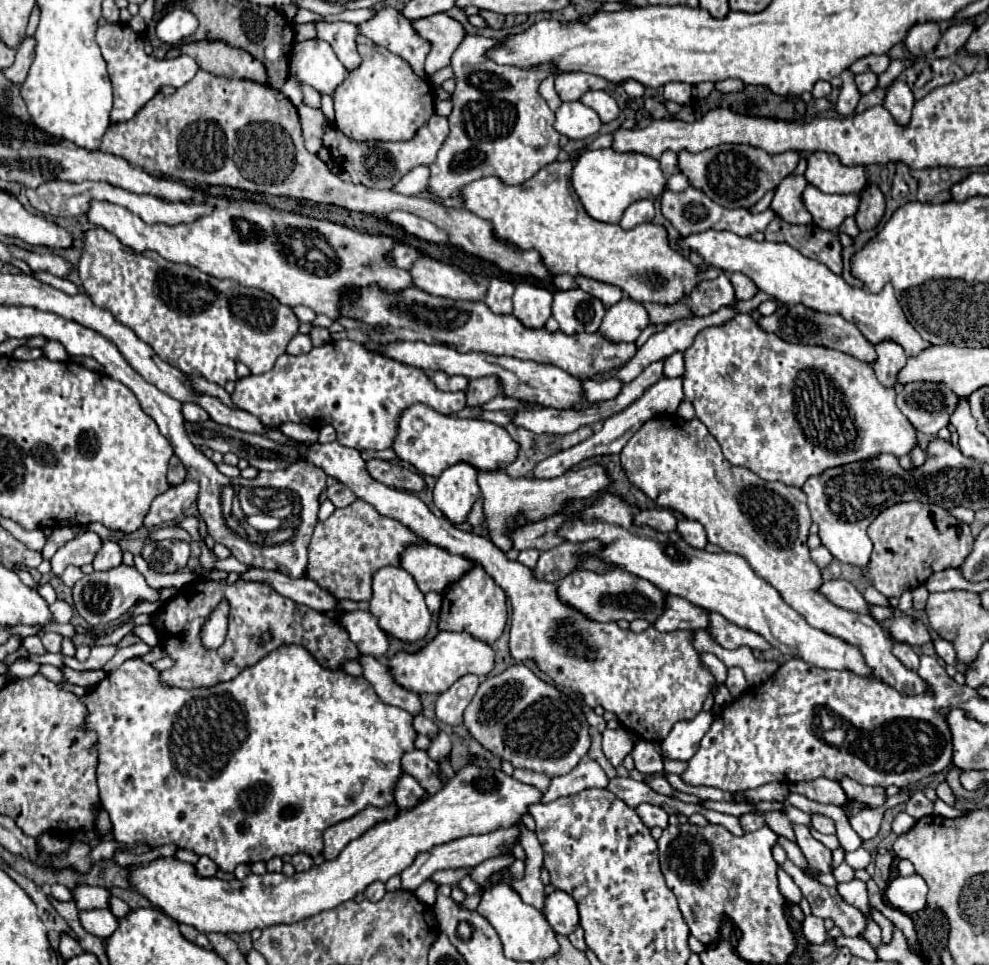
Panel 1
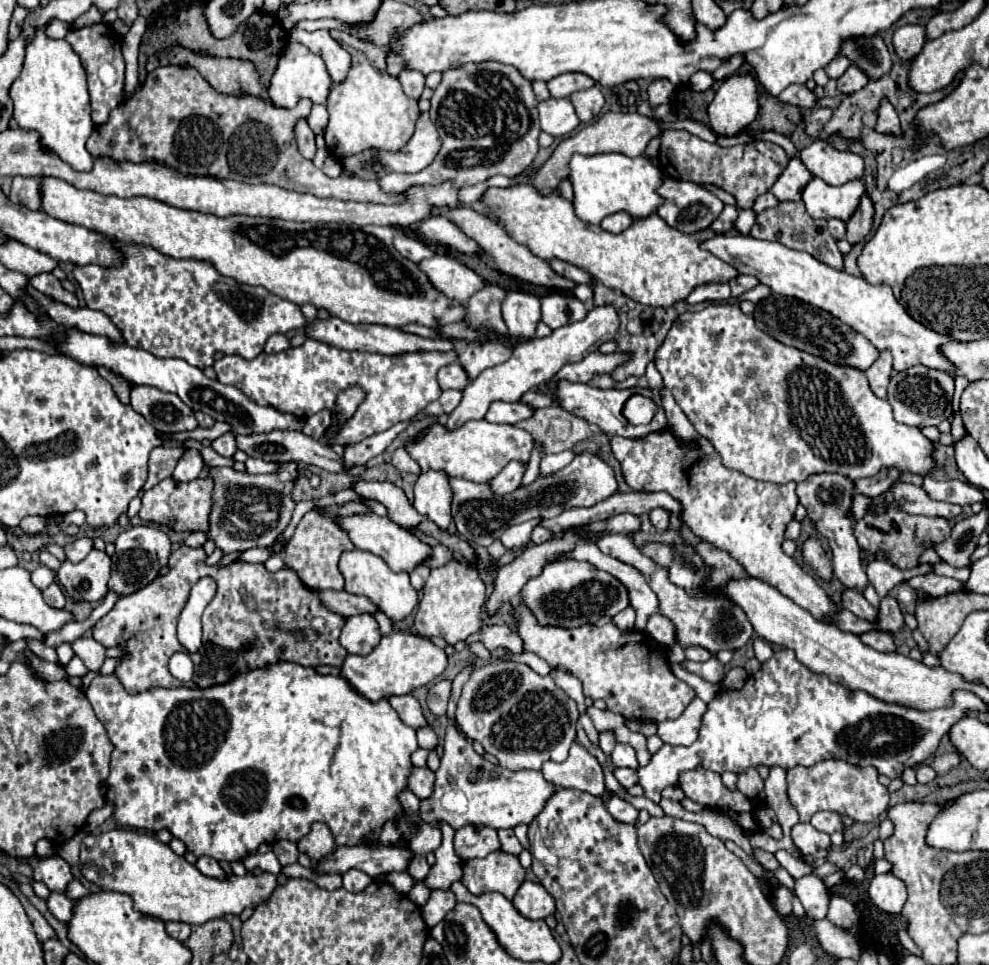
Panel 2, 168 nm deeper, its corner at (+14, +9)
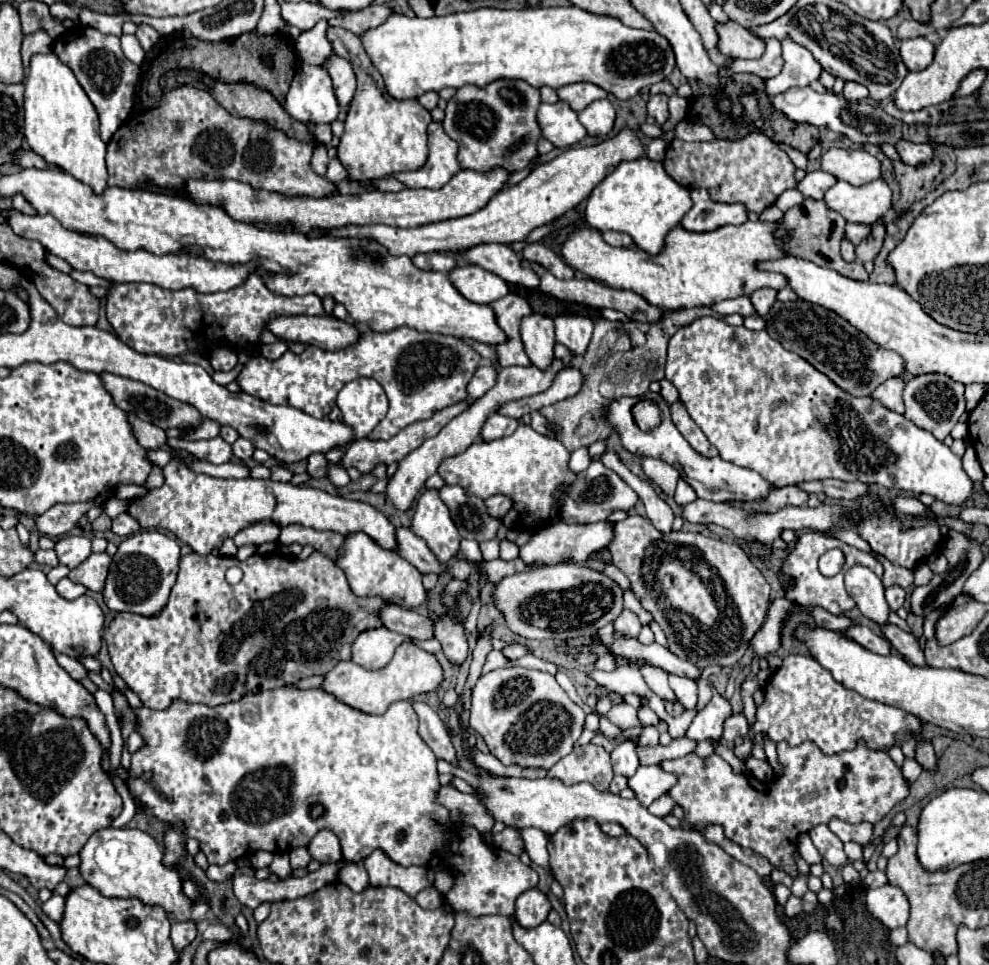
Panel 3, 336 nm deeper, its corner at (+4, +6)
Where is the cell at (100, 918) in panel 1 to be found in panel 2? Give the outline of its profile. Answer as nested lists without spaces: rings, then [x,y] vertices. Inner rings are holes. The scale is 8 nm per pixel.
[[[59,892],[49,894],[47,908],[61,922],[69,922],[69,916],[73,916],[73,900],[67,898],[65,894],[59,894]]]

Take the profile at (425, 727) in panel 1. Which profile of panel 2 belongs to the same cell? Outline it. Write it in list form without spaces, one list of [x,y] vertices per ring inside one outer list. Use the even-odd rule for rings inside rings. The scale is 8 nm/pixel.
[[[427,726],[427,728],[421,728],[421,732],[417,732],[417,738],[419,738],[419,746],[427,752],[433,752],[437,750],[437,736],[435,732]]]

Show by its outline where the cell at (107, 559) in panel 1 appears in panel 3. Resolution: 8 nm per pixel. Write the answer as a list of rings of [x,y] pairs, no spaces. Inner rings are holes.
[[[63,537],[55,545],[55,553],[61,561],[61,565],[67,565],[69,569],[77,567],[91,555],[91,541],[87,537]]]

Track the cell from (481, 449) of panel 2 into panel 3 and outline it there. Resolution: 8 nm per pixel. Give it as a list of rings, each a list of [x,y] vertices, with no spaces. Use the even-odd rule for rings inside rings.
[[[519,425],[517,431],[503,439],[493,441],[475,441],[463,453],[443,459],[439,465],[439,475],[447,485],[461,485],[469,493],[487,499],[489,495],[509,495],[513,505],[519,511],[519,529],[535,529],[535,521],[549,521],[549,509],[553,505],[553,489],[559,483],[571,485],[575,473],[567,469],[569,451],[561,445],[561,441],[545,437],[533,431],[529,425]]]

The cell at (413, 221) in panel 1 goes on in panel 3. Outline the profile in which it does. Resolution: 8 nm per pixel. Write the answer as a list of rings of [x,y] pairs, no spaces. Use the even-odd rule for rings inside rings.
[[[481,243],[481,245],[475,245],[475,247],[469,247],[469,249],[461,251],[461,255],[469,263],[479,265],[479,267],[499,275],[507,283],[523,285],[523,287],[529,287],[529,289],[539,285],[539,277],[535,275],[535,271],[531,271],[527,267],[521,267],[519,255],[509,245]]]

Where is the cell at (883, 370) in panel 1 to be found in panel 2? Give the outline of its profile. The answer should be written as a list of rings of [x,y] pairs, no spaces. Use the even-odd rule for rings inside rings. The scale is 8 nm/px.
[[[881,352],[877,362],[869,368],[869,372],[865,372],[867,380],[869,380],[869,386],[871,386],[875,396],[879,396],[879,398],[887,396],[887,386],[889,386],[889,380],[891,380],[891,372],[893,372],[891,356],[889,356],[889,352]]]

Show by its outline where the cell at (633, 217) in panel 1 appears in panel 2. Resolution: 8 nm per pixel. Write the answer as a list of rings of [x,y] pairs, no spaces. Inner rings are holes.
[[[617,212],[617,214],[613,214],[613,216],[607,216],[607,218],[601,222],[601,228],[607,230],[607,232],[611,232],[611,234],[619,234],[619,232],[627,230],[631,224],[633,224],[633,222],[631,222],[629,216],[625,216],[625,212]]]

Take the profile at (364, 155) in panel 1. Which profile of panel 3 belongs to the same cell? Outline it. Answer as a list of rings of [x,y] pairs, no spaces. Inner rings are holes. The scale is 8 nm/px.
[[[433,121],[429,125],[429,157],[425,165],[417,171],[395,173],[395,179],[411,189],[439,189],[459,171],[457,143],[443,131],[441,123]]]

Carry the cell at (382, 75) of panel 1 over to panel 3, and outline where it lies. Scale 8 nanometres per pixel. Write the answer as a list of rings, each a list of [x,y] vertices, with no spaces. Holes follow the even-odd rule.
[[[329,27],[327,39],[335,53],[357,63],[357,93],[349,103],[345,133],[337,147],[339,161],[345,165],[351,179],[379,179],[387,177],[395,171],[415,171],[427,161],[427,125],[431,123],[431,115],[425,107],[419,105],[417,99],[389,99],[387,91],[381,91],[383,77],[375,67],[371,67],[371,59],[363,51],[363,43],[357,35],[341,27]]]

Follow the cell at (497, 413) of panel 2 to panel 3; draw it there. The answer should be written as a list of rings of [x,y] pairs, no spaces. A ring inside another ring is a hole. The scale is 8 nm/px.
[[[493,413],[485,421],[485,425],[483,425],[481,439],[491,441],[491,439],[497,439],[497,437],[505,437],[505,435],[511,435],[517,427],[519,427],[519,421],[517,419],[505,417],[505,415],[499,415],[499,413]]]

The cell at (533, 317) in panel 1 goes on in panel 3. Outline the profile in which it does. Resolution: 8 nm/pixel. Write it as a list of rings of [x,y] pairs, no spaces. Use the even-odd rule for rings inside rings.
[[[531,313],[523,317],[521,337],[531,363],[539,369],[549,367],[553,359],[553,345],[555,345],[553,319],[543,313]]]

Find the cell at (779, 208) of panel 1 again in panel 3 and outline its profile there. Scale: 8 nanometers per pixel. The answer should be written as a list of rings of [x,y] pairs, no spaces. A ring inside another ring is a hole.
[[[811,171],[805,175],[803,181],[799,181],[797,185],[797,191],[801,191],[805,197],[811,197],[811,199],[823,199],[825,191],[835,185],[835,177],[825,173],[825,171]]]

